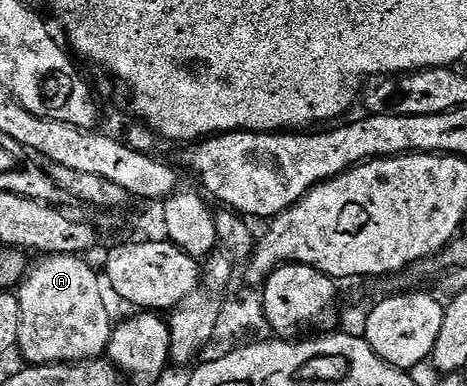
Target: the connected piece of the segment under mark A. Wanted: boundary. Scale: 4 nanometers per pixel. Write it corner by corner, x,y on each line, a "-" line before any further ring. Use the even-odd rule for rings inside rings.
46,255
39,261
42,262
27,272
22,284
16,289
20,307
20,331
16,349
22,352
23,362
31,365
70,365
73,361
91,361
93,357
103,356
110,342
112,320
106,310
106,301
102,298
103,282
99,270
97,273
86,259
78,255

